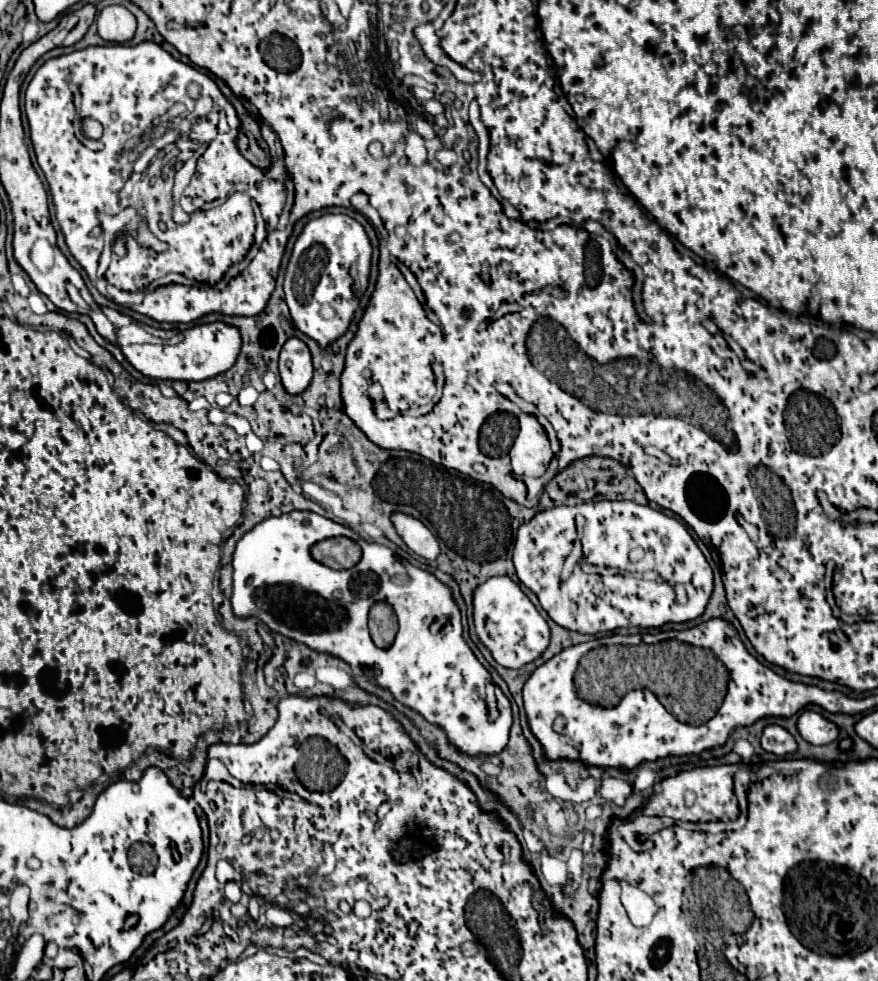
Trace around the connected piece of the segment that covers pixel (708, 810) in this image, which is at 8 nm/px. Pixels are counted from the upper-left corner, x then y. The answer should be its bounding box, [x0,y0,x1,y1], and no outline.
[640,765,738,821]

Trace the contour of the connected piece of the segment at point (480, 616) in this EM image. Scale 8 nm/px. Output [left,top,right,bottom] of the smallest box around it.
[474,577,550,669]

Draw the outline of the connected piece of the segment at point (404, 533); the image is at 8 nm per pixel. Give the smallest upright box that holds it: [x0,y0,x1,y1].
[390,511,440,559]

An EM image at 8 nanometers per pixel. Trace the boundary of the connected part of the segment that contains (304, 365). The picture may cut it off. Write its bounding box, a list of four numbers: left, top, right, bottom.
[280,337,312,395]

